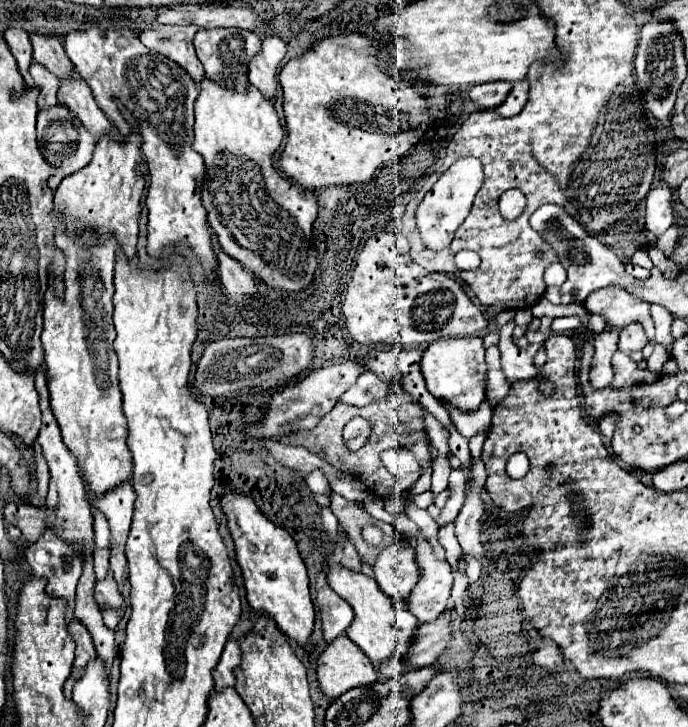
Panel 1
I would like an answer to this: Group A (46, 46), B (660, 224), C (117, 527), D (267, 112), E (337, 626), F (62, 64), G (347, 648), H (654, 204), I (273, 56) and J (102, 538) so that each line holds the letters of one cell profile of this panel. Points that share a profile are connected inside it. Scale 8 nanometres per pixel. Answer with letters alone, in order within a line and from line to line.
A F
B H
C
D
E
G
I
J

